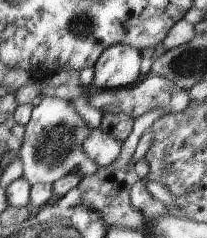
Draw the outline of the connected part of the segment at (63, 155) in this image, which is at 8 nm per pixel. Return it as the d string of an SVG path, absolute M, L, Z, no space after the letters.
M41 95L41 99L33 105L30 119L23 131L25 133L18 157L22 164L22 177L30 187L39 183L52 185L57 179L70 174L81 179L96 173L98 168L82 149L83 141L89 136L90 129L66 100Z

